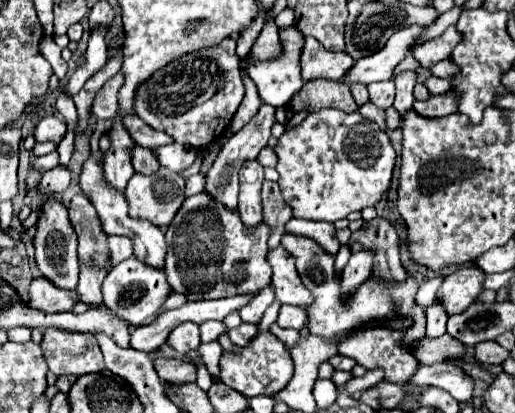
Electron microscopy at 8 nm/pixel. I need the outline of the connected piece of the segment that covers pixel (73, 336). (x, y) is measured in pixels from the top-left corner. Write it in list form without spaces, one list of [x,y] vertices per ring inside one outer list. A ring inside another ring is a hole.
[[[48,328],[40,346],[50,372],[56,376],[82,376],[104,370],[104,360],[94,334]]]

